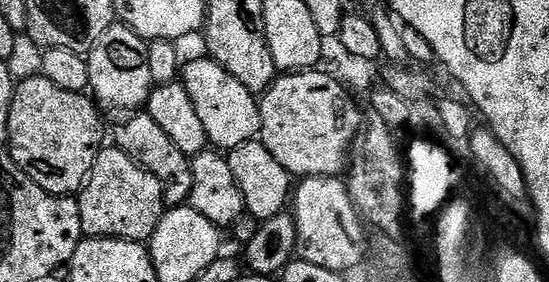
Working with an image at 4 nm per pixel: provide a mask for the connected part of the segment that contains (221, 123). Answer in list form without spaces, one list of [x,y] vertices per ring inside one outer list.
[[[207,55],[196,57],[185,64],[182,69],[182,84],[186,87],[186,95],[190,95],[190,103],[194,103],[194,111],[198,111],[198,119],[202,119],[202,127],[206,127],[209,142],[217,150],[227,151],[238,147],[238,143],[253,140],[260,131],[260,106],[257,94],[246,91],[226,67],[213,61]]]

